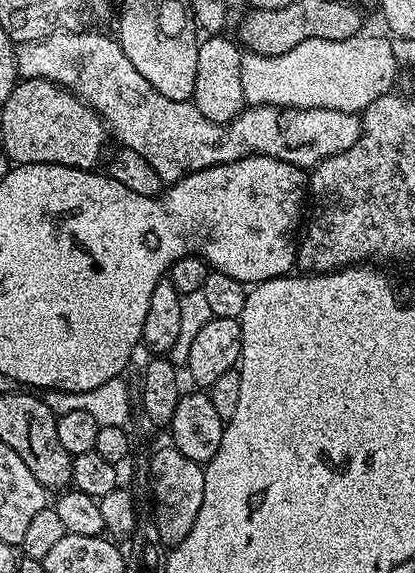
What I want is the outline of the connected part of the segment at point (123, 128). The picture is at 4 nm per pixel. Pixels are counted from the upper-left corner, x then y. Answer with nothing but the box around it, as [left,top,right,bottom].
[16,31,360,183]

